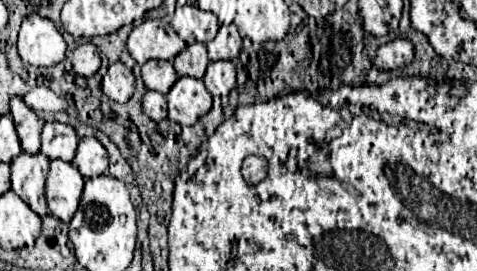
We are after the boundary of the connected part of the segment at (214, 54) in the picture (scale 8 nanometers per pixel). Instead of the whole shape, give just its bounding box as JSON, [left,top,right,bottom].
[208,25,242,59]

